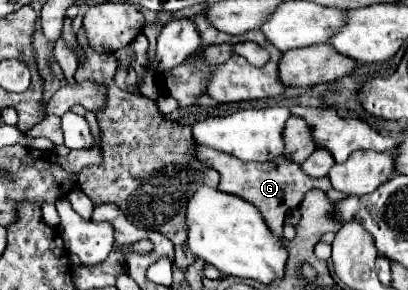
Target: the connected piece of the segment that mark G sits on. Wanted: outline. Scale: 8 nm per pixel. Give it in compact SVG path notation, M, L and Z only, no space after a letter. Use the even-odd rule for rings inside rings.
M199 144L193 148L193 154L197 156L197 160L201 158L201 162L207 168L213 168L221 174L219 188L223 192L231 192L231 194L237 194L237 196L253 202L259 208L259 212L263 214L269 230L281 238L283 238L285 212L297 208L307 190L311 190L311 188L329 190L331 188L331 182L327 178L311 178L301 172L299 164L289 162L283 156L279 156L277 160L271 160L271 162L243 162L231 154L225 154L225 152L207 148L207 146L199 146Z

